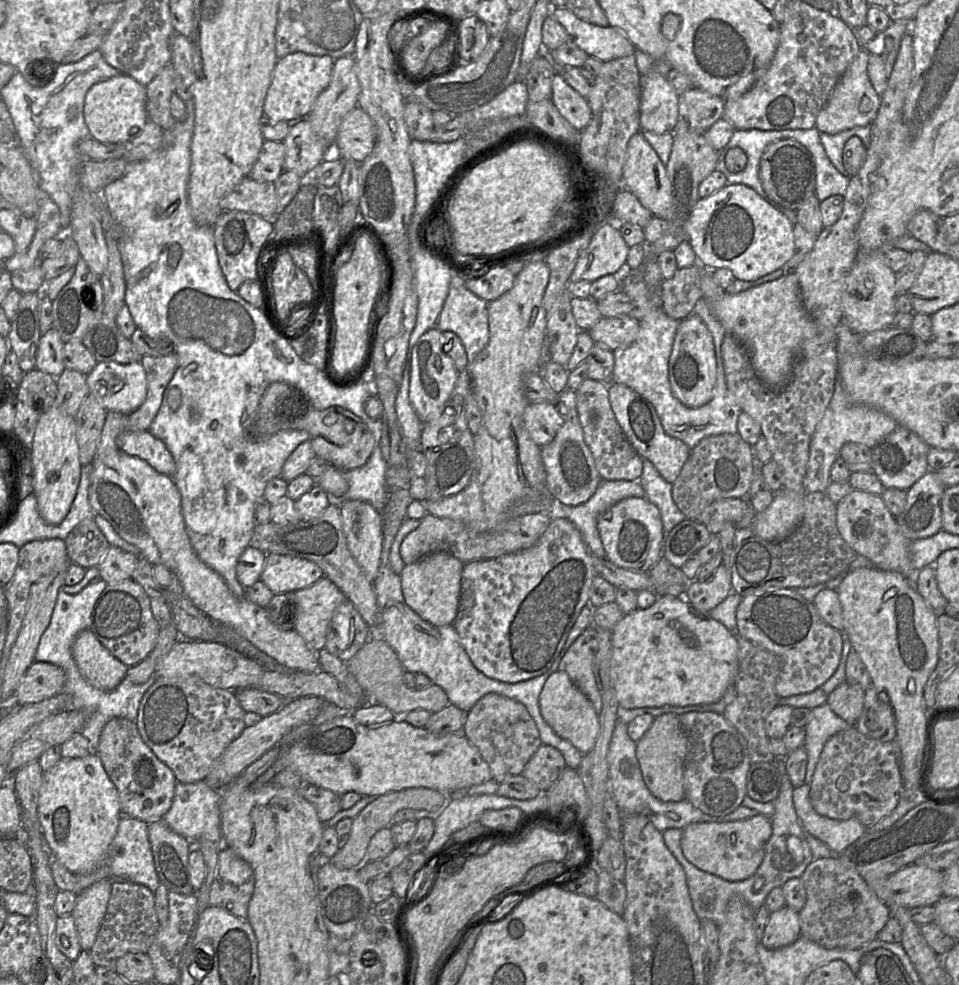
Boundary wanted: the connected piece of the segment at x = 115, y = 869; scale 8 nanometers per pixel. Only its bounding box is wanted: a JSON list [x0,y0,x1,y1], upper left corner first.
[106,815,162,893]

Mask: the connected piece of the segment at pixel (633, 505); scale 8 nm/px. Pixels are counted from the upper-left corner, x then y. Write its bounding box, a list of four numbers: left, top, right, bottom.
[597,497,666,573]

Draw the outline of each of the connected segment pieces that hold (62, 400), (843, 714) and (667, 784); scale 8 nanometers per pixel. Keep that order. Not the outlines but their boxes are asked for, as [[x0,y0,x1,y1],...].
[[54,368,89,416],[829,681,865,725],[636,713,688,802]]

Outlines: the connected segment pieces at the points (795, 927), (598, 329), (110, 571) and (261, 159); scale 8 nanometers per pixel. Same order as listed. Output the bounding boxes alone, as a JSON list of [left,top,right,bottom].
[[761,905,801,949],[588,315,639,351],[97,545,139,585],[248,140,284,182]]

